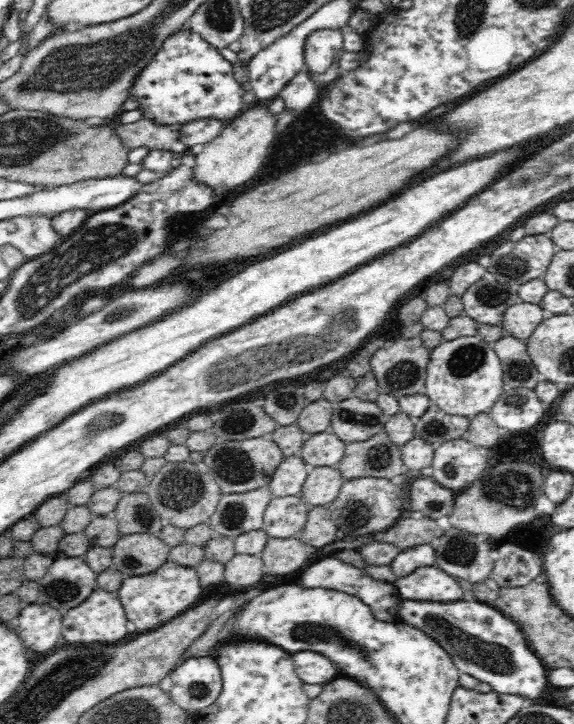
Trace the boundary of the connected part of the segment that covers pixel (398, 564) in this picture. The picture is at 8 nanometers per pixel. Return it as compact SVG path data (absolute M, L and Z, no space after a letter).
M420 544L412 548L403 549L391 562L393 574L399 578L411 575L418 568L435 566L436 552L430 544Z

